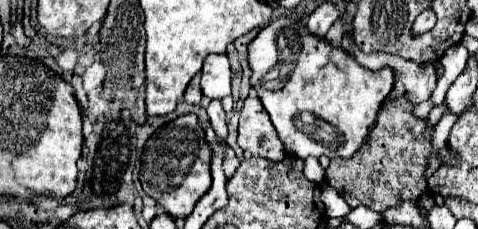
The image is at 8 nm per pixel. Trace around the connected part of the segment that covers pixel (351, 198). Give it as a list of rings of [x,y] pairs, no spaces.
[[[407,94],[401,98],[391,96],[371,128],[367,146],[363,146],[355,158],[331,160],[329,168],[325,170],[325,180],[351,208],[365,204],[375,212],[385,212],[401,202],[415,202],[423,194],[425,170],[429,156],[435,152],[431,142],[433,128],[427,124],[427,118],[417,118],[413,110],[415,104],[407,100]]]

